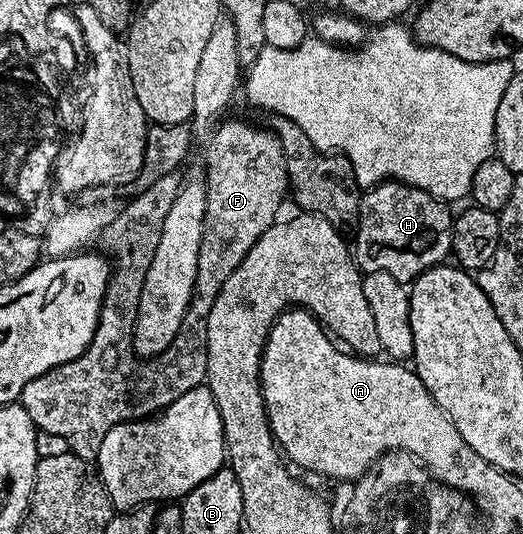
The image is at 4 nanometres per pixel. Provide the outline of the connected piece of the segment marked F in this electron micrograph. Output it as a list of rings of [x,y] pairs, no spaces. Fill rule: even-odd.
[[[230,116],[210,135],[208,145],[210,147],[206,150],[206,166],[204,165],[206,219],[204,236],[200,240],[198,275],[190,311],[186,313],[186,319],[182,322],[178,339],[163,354],[157,354],[155,358],[143,360],[134,353],[134,325],[138,319],[140,292],[148,276],[148,264],[151,263],[152,256],[156,256],[156,244],[160,244],[160,228],[164,228],[164,220],[168,217],[172,202],[176,200],[180,189],[179,175],[172,173],[160,176],[160,180],[156,180],[152,188],[134,194],[133,201],[128,203],[124,210],[119,209],[115,213],[112,224],[108,224],[108,228],[102,233],[100,246],[112,263],[112,273],[110,282],[106,285],[106,295],[102,301],[100,320],[96,324],[92,344],[88,344],[88,348],[76,360],[60,364],[44,372],[44,376],[36,376],[36,380],[24,384],[20,405],[28,412],[35,427],[43,435],[51,434],[52,437],[67,442],[70,445],[67,447],[84,459],[97,459],[100,444],[104,444],[104,436],[108,436],[108,432],[121,422],[149,418],[165,410],[168,404],[180,400],[184,392],[192,392],[192,388],[205,383],[208,368],[206,355],[208,312],[220,288],[224,288],[224,280],[228,280],[228,276],[236,272],[240,260],[248,256],[252,244],[256,244],[256,240],[264,236],[267,228],[274,225],[279,217],[278,209],[282,206],[282,197],[285,194],[287,197],[288,187],[292,182],[292,170],[291,167],[286,167],[286,150],[272,131],[265,130],[254,122],[245,122],[242,118]]]

